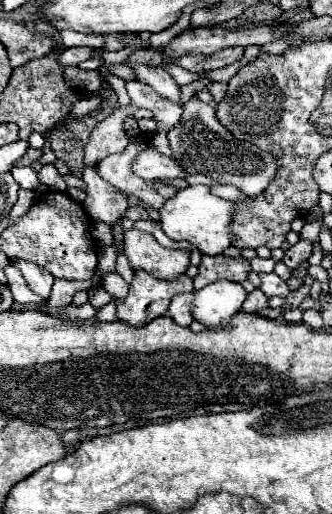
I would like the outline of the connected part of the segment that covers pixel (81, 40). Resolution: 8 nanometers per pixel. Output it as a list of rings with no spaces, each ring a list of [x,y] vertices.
[[[73,30],[60,31],[62,43],[66,48],[73,46],[90,46],[94,48],[105,48],[105,40],[102,35],[87,35]]]

